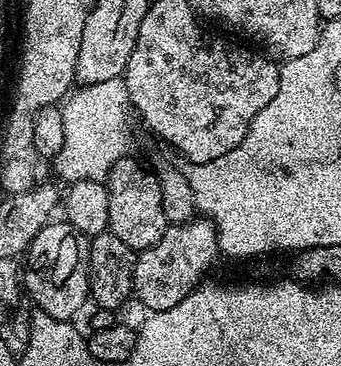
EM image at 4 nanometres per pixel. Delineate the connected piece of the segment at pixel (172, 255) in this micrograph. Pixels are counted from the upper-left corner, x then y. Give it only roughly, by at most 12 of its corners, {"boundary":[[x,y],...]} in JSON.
{"boundary":[[210,219],[166,226],[136,252],[133,295],[179,305],[218,258]]}

